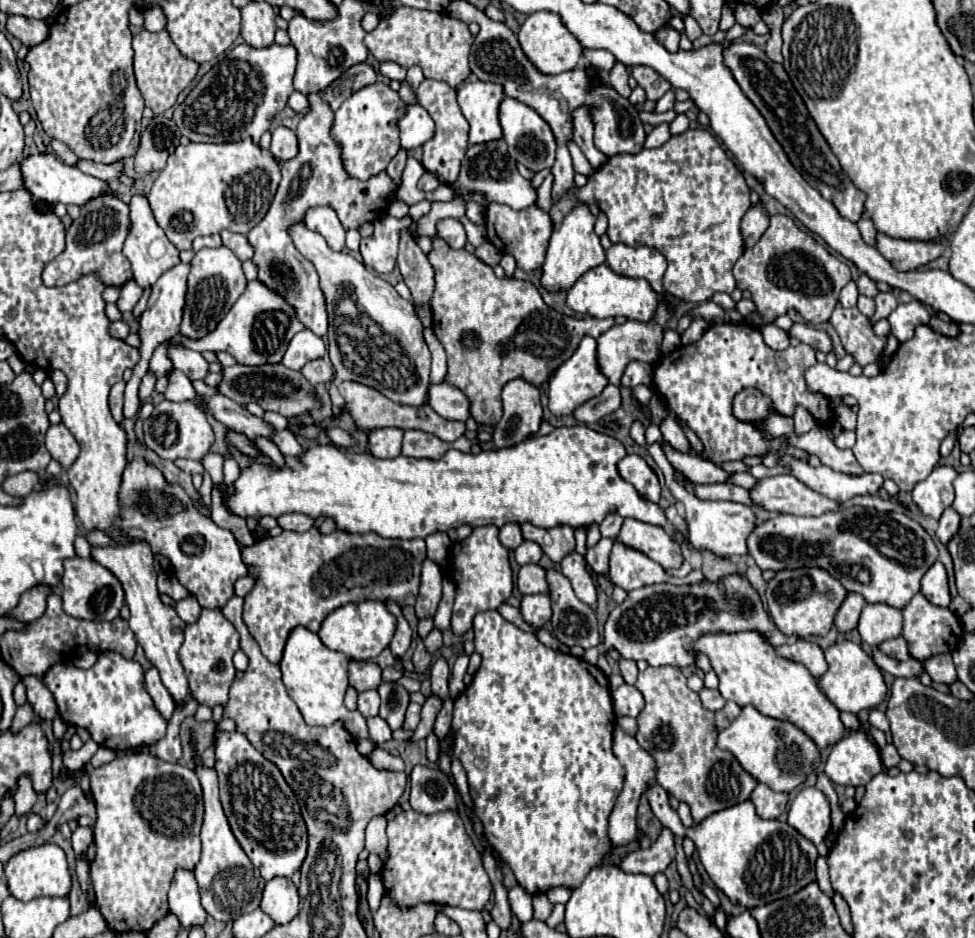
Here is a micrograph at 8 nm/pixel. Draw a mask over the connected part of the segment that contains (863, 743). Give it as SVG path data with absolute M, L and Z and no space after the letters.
M851 733L833 745L825 775L837 785L867 785L873 775L881 773L879 751L865 733Z

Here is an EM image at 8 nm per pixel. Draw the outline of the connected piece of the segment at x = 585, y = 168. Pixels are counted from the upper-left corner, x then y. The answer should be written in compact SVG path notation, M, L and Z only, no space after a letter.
M569 141L567 147L569 147L569 153L571 153L571 157L573 157L573 167L575 167L575 171L581 173L581 175L585 175L585 177L591 177L591 175L595 173L595 169L593 169L591 163L583 157L581 149L579 149L573 141Z

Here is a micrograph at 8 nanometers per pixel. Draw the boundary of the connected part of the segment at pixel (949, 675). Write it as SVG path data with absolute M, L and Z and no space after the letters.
M943 653L939 657L933 657L931 661L925 661L923 665L927 665L927 673L931 675L931 679L935 683L953 685L957 681L957 677L955 677L955 665L953 665L949 653Z

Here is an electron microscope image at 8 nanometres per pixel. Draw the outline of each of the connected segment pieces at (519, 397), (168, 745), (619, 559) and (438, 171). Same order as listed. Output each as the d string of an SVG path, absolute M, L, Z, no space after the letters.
M517 377L503 385L505 413L493 429L497 447L511 447L531 437L541 425L539 389L525 379Z
M195 699L187 701L187 705L183 705L183 709L175 709L173 713L173 719L171 723L167 725L167 733L163 739L159 739L157 743L151 743L151 745L143 745L139 747L137 751L143 751L143 753L149 753L149 755L155 755L163 761L177 761L181 757L181 741L179 741L179 725L185 717L193 715L197 711L199 703Z
M613 543L611 551L611 565L609 565L609 577L613 585L619 585L625 591L639 589L643 585L653 585L653 583L699 583L703 581L701 571L691 571L685 577L673 577L669 575L659 563L651 561L647 555L625 547L621 543Z
M425 79L417 87L415 93L417 93L419 105L425 107L429 111L431 119L435 121L435 137L431 141L427 141L427 145L423 145L423 167L427 171L433 171L443 183L455 183L459 177L461 161L469 149L469 141L467 141L469 123L457 105L457 93L447 83L433 81L433 79Z

